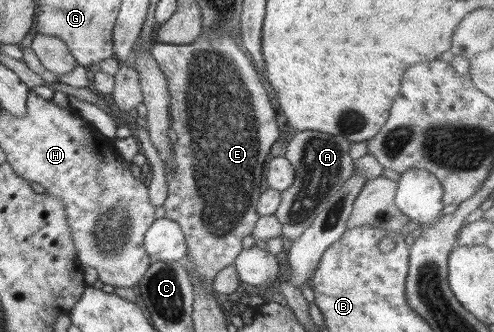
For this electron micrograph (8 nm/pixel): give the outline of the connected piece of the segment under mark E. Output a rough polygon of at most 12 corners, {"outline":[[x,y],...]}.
{"outline":[[228,34],[156,43],[165,217],[212,281],[242,251],[276,114]]}

